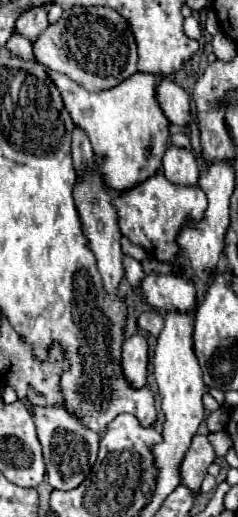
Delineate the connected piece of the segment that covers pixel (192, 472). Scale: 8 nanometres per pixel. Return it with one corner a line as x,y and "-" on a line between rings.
194,436
192,438
192,444
188,448
188,452
184,454
184,460
182,460
182,466
180,466
180,474
182,474
182,482
194,492
198,494
200,492
200,486
202,486
202,480
206,476
206,470
208,466
216,460
216,454
214,454
214,448
212,444
208,442
206,436

